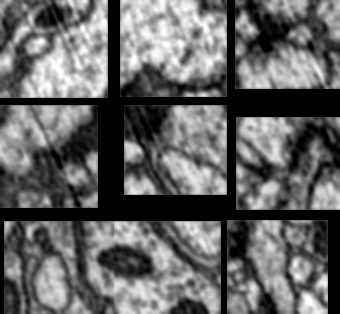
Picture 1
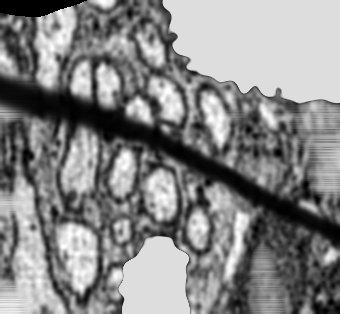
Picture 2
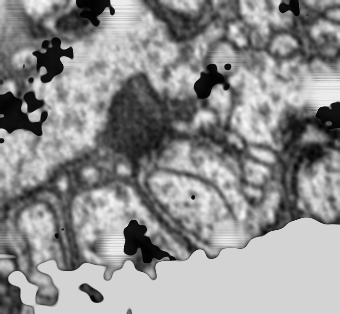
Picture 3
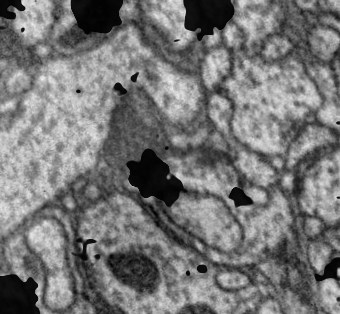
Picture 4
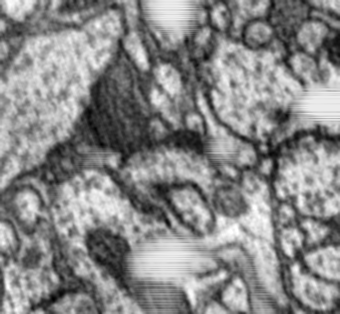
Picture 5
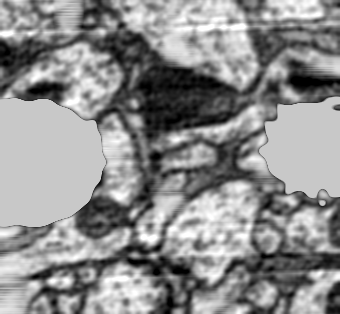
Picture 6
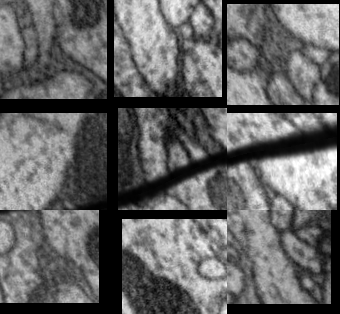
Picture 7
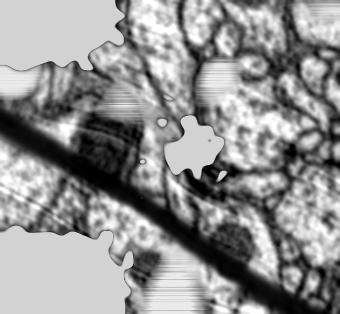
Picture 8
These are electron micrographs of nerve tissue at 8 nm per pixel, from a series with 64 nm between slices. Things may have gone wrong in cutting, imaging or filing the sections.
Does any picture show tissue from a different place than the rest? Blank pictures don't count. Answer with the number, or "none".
2

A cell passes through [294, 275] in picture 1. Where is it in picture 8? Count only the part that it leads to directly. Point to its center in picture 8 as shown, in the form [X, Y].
[292, 277]

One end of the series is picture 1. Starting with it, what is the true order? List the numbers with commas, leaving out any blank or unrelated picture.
1, 3, 4, 5, 6, 7, 8

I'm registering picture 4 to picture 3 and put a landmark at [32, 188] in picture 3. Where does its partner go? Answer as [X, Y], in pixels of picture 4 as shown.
[38, 207]

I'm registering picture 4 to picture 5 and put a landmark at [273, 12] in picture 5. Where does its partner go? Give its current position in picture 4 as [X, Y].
[284, 26]

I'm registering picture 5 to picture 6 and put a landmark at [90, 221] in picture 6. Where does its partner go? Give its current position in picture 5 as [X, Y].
[231, 208]

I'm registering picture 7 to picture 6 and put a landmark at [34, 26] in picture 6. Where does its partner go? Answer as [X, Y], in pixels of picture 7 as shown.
[26, 253]

